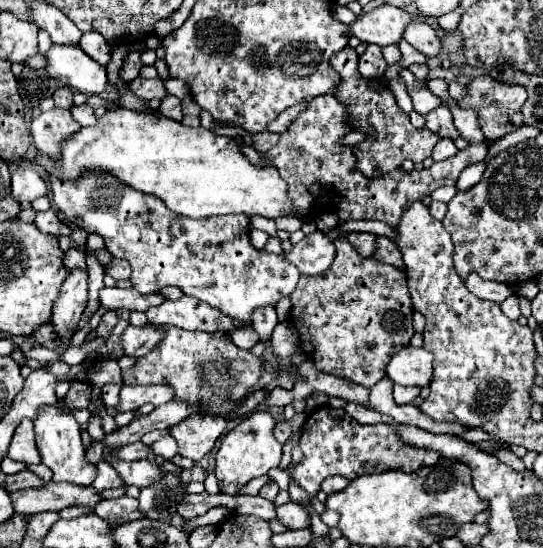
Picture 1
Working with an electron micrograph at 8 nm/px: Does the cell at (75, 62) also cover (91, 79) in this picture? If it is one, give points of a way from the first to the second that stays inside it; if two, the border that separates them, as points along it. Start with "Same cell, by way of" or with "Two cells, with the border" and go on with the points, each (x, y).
Same cell, by way of (82, 72)

